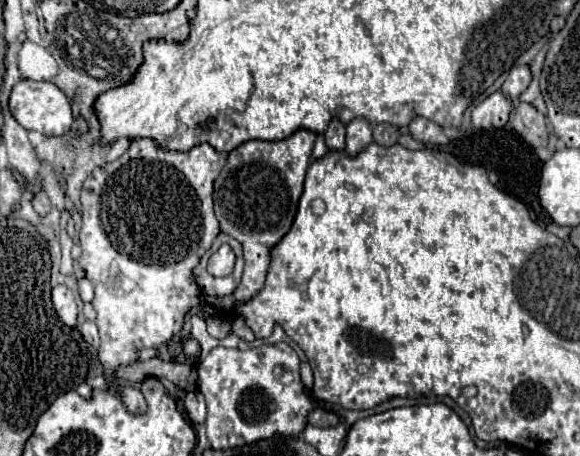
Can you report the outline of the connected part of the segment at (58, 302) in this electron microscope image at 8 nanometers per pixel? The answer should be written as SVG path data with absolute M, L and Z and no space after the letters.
M65 285L53 287L53 291L51 291L51 303L53 303L53 309L55 309L57 317L65 325L75 327L75 321L77 321L77 303L75 303L75 297L73 297L71 289L65 287Z

